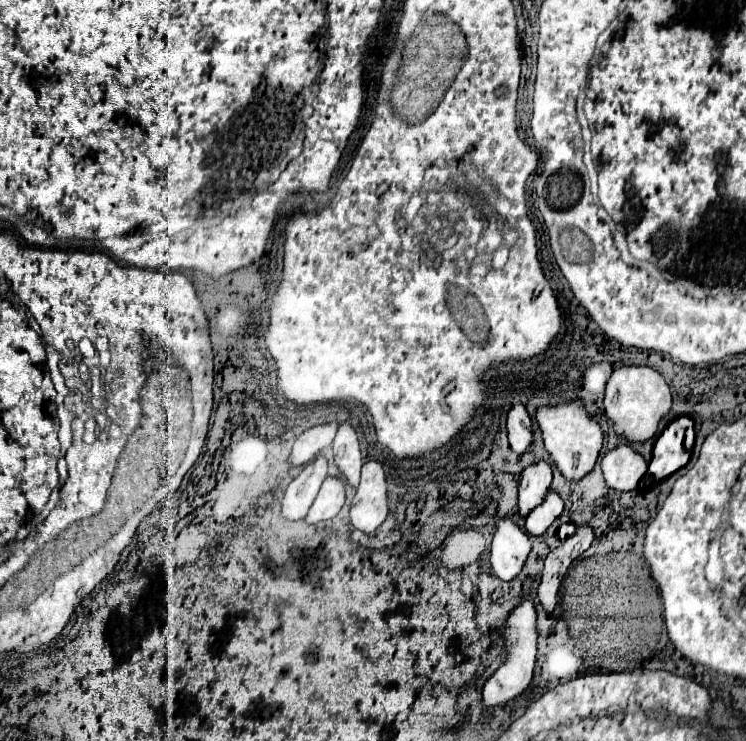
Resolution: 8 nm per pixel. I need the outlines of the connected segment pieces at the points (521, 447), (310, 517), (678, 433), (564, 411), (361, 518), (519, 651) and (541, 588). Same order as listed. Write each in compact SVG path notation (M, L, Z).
M516 405L510 409L508 413L508 439L510 439L510 447L518 453L524 455L532 443L534 443L534 433L532 433L532 417L528 415L526 407Z
M328 477L324 483L322 483L322 489L314 501L314 505L310 507L308 515L306 515L306 523L308 525L318 525L322 521L328 521L332 517L338 515L338 511L342 509L344 505L344 483L340 479L334 479L334 477Z
M678 417L662 431L654 445L652 461L648 465L650 485L656 485L682 469L690 461L694 445L694 423L690 417Z
M578 401L562 403L556 407L542 407L536 413L536 421L542 429L546 451L550 453L556 469L564 475L568 483L580 481L594 469L602 449L602 431L600 425L588 417L586 409Z
M368 461L362 467L362 479L350 505L350 523L362 531L376 531L388 517L386 477L378 461Z
M524 599L520 607L514 609L514 613L508 617L504 625L504 641L506 641L506 661L500 665L500 669L486 681L482 689L482 711L484 719L490 719L494 715L496 707L502 707L514 699L518 699L526 687L532 681L532 669L534 669L534 659L536 659L536 611L532 601Z
M584 525L584 527L578 527L578 531L572 537L568 537L560 547L556 547L548 553L546 565L540 573L542 579L538 585L538 599L548 615L552 615L556 605L560 603L558 591L562 585L562 579L566 577L572 563L590 547L592 539L594 539L592 527Z

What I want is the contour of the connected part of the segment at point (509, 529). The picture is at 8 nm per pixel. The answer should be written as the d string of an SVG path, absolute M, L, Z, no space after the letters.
M500 519L490 547L490 563L494 573L502 581L512 581L522 571L530 551L532 543L528 535L522 533L512 519Z

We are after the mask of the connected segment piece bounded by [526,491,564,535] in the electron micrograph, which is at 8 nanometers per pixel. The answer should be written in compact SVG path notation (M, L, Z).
M550 491L550 495L546 495L544 503L538 505L526 517L526 531L530 535L544 535L546 529L562 515L562 511L564 511L564 501L560 499L558 493Z

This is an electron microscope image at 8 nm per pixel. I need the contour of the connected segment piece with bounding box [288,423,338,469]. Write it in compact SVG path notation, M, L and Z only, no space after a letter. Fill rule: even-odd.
M324 423L324 425L318 425L318 427L304 431L294 441L292 453L288 457L288 465L292 469L298 469L298 467L304 467L306 463L310 463L312 459L316 459L326 447L332 445L336 429L338 429L336 423Z

